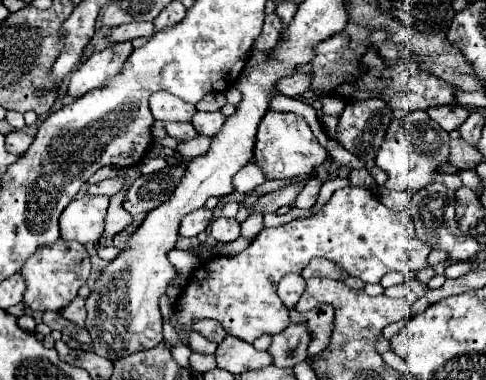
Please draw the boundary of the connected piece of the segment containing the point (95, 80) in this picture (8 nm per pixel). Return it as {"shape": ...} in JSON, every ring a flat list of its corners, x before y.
{"shape":[[117,42,113,46,107,46,105,50,93,52,71,74,67,94,73,98,79,98,95,88,103,88,111,76,123,70,123,64,131,52,133,52,131,42]]}

